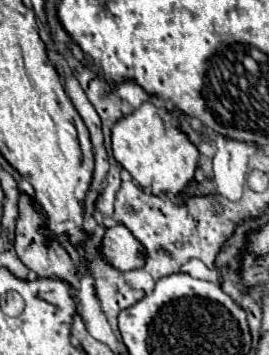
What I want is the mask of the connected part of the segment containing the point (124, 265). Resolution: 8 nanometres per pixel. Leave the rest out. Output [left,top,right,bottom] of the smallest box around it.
[101,224,143,272]

